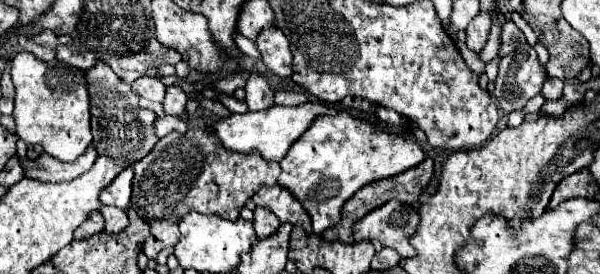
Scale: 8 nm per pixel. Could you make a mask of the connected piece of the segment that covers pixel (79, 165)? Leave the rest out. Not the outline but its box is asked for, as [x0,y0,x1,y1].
[19,147,95,183]

